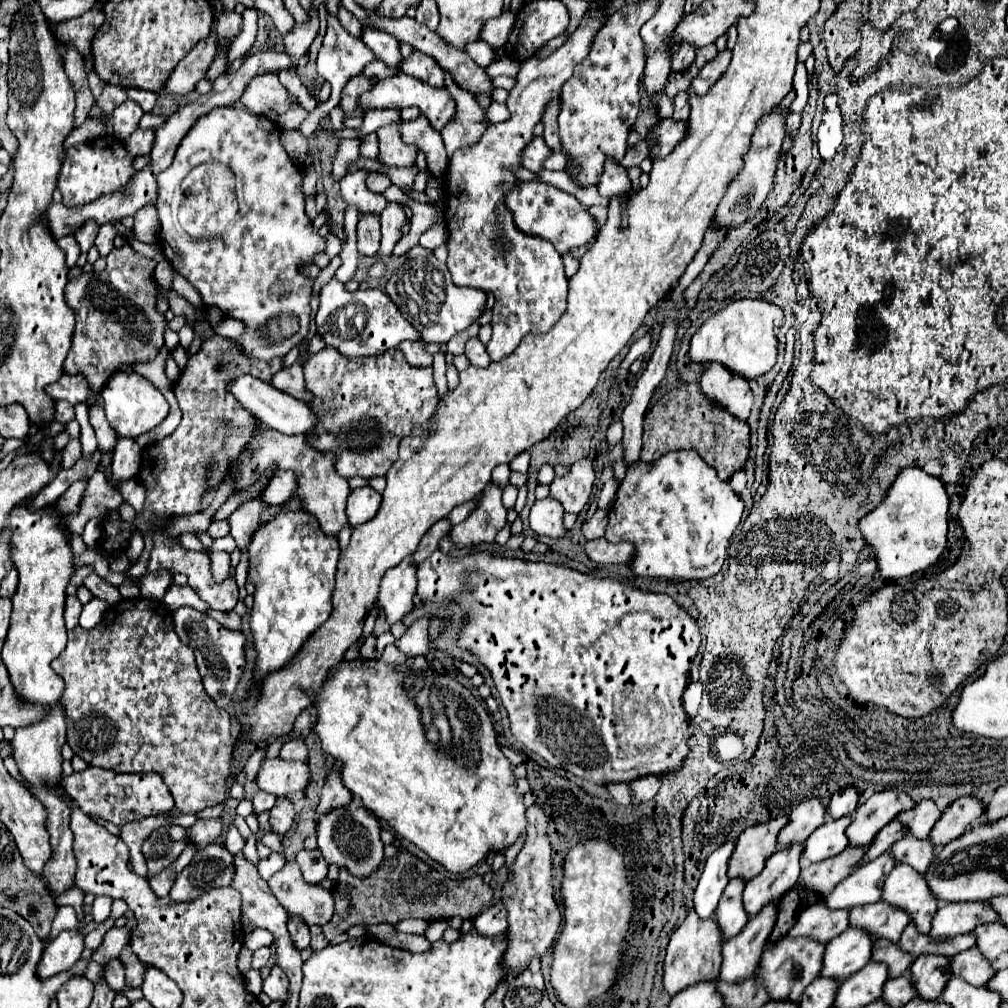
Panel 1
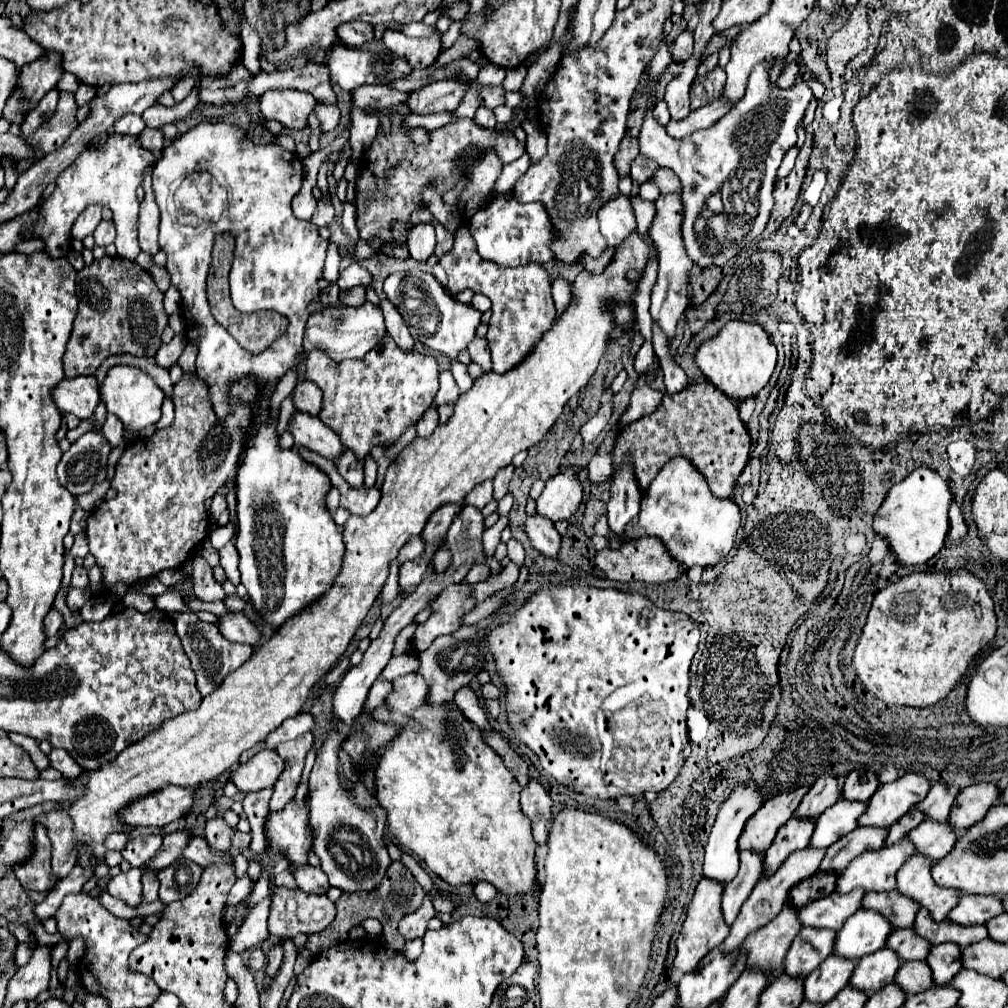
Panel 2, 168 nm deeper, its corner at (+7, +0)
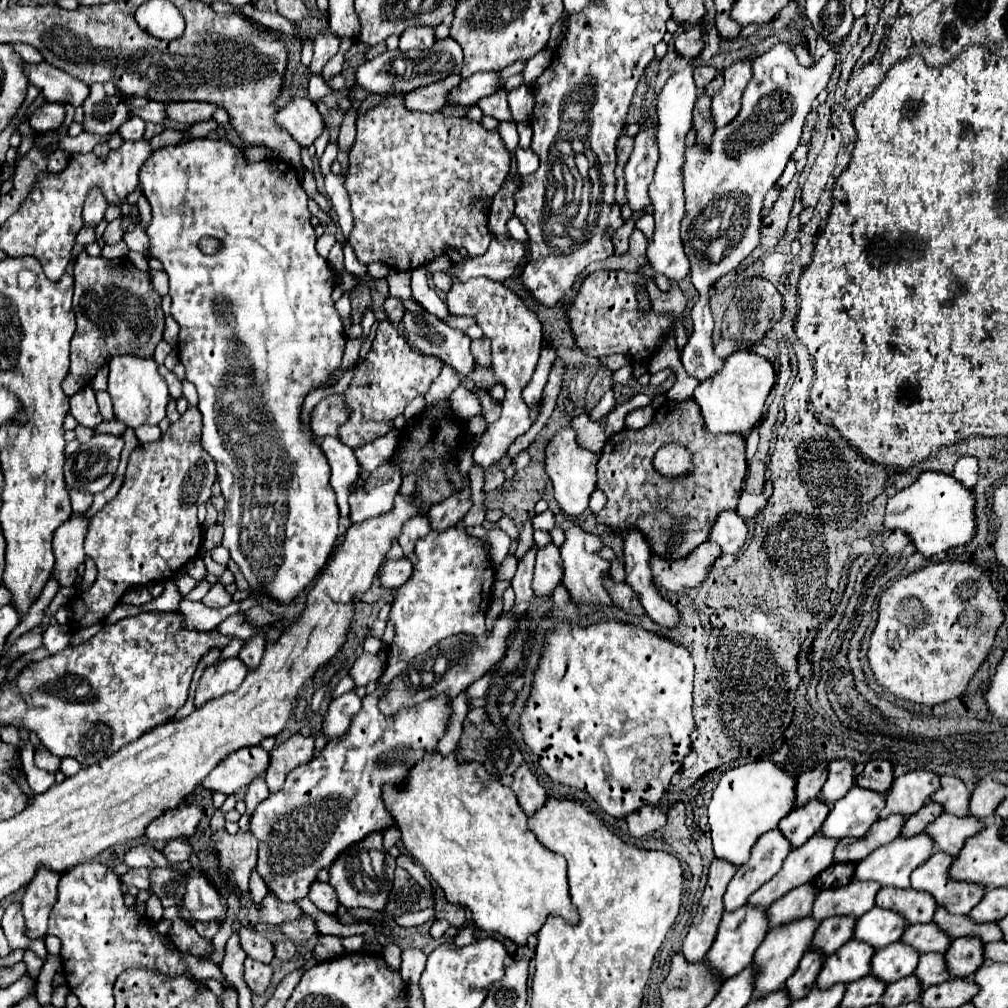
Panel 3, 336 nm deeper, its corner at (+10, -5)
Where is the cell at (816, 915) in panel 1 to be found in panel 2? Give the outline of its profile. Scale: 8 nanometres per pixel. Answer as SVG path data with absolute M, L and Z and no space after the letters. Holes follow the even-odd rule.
M853 889L853 893L831 893L829 897L817 899L805 909L799 909L799 919L809 927L825 927L825 929L841 929L841 925L851 917L857 909L861 909L861 901L865 897L865 889Z

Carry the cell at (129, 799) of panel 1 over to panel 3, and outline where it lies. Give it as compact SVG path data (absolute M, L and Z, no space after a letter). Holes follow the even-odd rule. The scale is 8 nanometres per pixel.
M182 804L178 808L166 810L160 818L152 820L146 826L144 836L150 842L156 842L156 840L174 840L174 838L180 838L180 836L188 838L188 836L192 836L196 832L200 816L202 816L202 810L198 806Z

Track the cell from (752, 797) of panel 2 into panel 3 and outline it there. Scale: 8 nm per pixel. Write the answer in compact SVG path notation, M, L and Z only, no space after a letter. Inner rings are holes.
M758 760L728 770L708 804L708 820L712 828L714 856L734 866L742 866L750 858L750 848L764 832L778 826L778 822L794 806L796 780L770 760Z

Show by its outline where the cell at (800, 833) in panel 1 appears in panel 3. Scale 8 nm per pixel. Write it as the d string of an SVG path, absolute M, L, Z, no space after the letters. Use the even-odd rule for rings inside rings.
M836 760L828 764L828 780L822 786L818 800L822 800L826 806L834 806L836 800L840 800L852 786L854 786L854 764L848 760Z

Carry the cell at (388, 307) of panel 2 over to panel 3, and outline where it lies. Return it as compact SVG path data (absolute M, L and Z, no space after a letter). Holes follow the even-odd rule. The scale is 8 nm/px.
M386 298L384 300L384 312L386 312L386 318L390 320L390 322L400 322L402 320L402 304L400 304L400 300L398 298Z

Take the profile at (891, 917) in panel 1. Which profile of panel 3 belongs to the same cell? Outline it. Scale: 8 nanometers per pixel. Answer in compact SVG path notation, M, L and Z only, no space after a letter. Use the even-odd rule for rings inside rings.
M880 888L880 892L876 894L876 906L904 916L908 924L930 922L936 910L936 902L934 898L930 898L930 894L912 888Z

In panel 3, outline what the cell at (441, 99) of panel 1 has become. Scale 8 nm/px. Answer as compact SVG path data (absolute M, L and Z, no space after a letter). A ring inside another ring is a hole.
M478 72L470 78L464 78L452 92L448 92L448 106L472 106L478 98L486 94L494 94L498 90L498 74L496 72Z

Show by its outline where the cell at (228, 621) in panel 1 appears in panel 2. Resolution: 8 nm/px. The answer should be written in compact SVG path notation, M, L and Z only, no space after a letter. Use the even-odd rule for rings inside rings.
M225 613L219 617L219 631L233 643L257 645L261 631L243 613Z

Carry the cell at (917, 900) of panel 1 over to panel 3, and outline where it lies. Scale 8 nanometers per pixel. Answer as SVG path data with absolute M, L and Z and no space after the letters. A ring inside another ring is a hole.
M934 852L928 862L918 866L910 876L910 886L914 890L928 892L938 906L942 906L948 914L968 914L982 900L982 886L970 886L966 882L950 882L946 878L946 870L954 856Z

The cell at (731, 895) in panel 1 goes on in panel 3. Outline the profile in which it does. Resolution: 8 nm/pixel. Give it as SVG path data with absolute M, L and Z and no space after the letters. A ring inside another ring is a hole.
M778 828L762 834L762 838L758 838L758 842L752 846L750 860L738 868L728 884L728 890L724 894L726 910L734 912L744 906L746 898L780 870L790 850L792 846L786 842L786 838L782 838Z

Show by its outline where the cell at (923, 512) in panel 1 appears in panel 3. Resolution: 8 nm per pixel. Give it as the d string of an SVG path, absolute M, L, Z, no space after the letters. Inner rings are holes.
M922 472L914 484L896 492L886 504L886 530L902 530L924 558L968 544L976 530L974 496L958 480L942 472Z

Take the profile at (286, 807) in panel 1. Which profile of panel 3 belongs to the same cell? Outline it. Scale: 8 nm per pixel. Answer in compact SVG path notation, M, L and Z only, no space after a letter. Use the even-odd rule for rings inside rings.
M292 734L284 744L276 746L270 752L270 768L266 770L266 784L270 792L280 792L286 776L312 760L314 754L314 738Z

